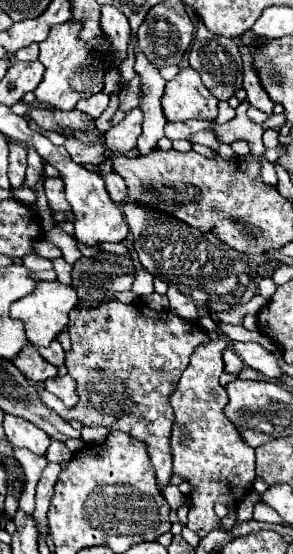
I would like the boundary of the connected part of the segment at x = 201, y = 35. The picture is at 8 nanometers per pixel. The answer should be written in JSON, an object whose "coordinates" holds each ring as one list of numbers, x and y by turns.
{"coordinates":[[199,22,197,32,195,32,195,40,191,44,189,50,189,66,195,68,197,72,201,72,201,80,203,84,209,88,209,92,217,98,217,100,229,100,235,90,241,88,243,82,243,62,241,62,241,54,239,54,239,46,233,38,223,38,223,36,215,36,211,34,203,22]]}

